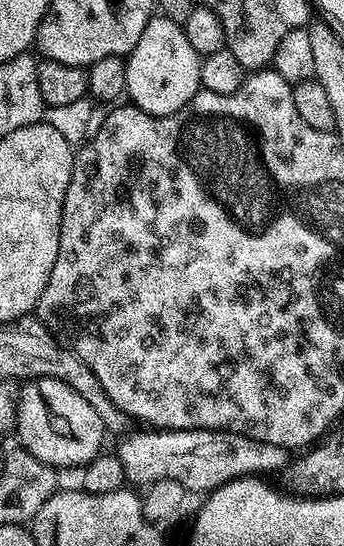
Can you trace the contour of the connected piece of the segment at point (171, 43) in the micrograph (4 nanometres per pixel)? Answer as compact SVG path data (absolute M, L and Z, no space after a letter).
M153 16L138 44L127 54L126 91L131 105L154 116L166 116L178 112L202 88L200 85L200 64L202 56L194 52L181 23Z

